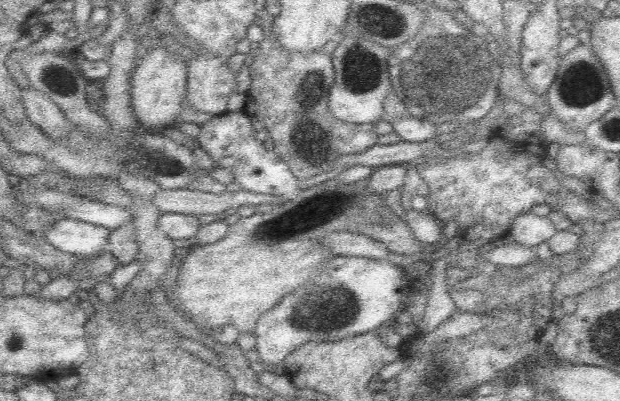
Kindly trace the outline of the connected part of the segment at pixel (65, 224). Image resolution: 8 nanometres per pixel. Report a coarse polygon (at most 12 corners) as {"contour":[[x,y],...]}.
{"contour":[[61,218],[45,229],[55,248],[80,257],[103,250],[111,231]]}

